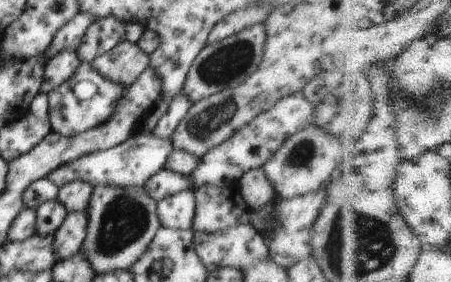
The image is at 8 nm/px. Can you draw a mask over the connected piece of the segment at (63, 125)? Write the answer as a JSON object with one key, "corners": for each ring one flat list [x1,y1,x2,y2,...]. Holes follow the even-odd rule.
{"corners":[[81,63,66,83,62,83,56,91,48,94,49,105,54,109,54,119,52,119,51,122,52,131,58,129,58,134,64,137,72,137,77,133,88,131,88,129,92,129,92,127,98,127,100,123,106,123,106,121,114,115,116,105,118,105,118,101,124,97,125,90,126,88,120,85,120,83,110,81,110,79,106,79,106,76,103,76,100,72,94,71,91,63],[80,81,88,81,97,85,97,93,86,100,81,100,76,97,73,89,74,85],[56,113,61,113,62,117,56,119],[54,121,58,121,58,125,56,125]]}

